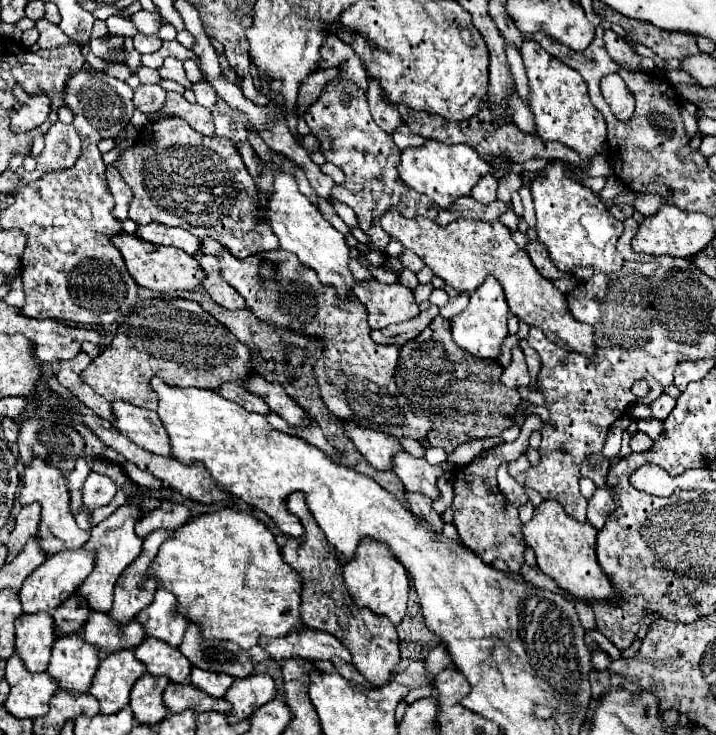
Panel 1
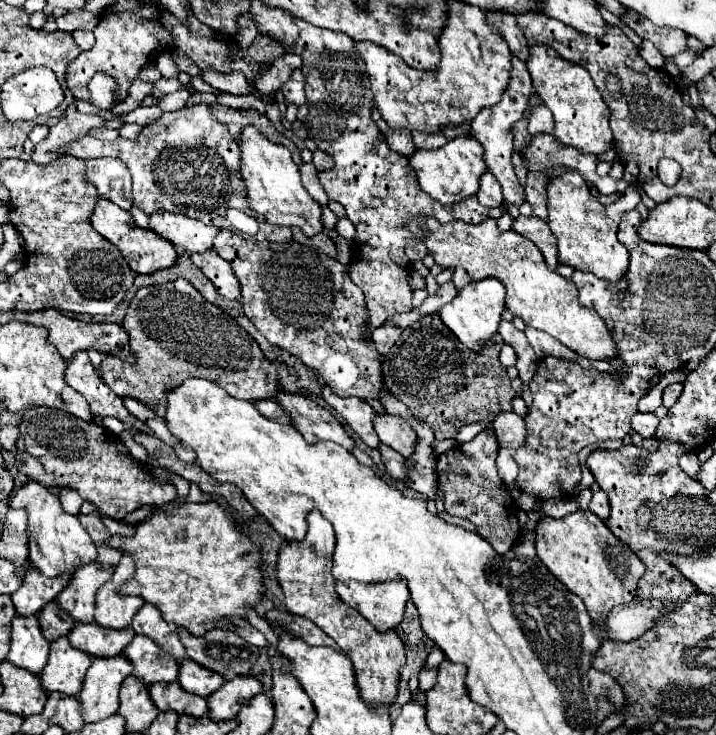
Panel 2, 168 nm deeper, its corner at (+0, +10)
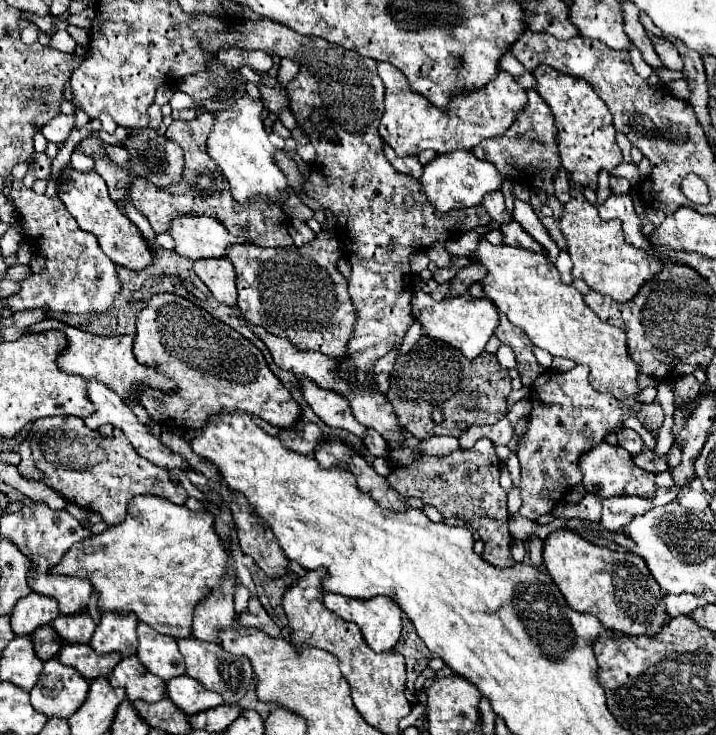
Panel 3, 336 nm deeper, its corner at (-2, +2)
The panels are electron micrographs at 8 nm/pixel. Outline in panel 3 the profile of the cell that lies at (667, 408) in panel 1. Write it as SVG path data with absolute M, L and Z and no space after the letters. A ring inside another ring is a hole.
M690 374L690 376L682 376L680 380L676 380L676 396L680 400L686 400L686 398L694 398L700 390L700 382Z

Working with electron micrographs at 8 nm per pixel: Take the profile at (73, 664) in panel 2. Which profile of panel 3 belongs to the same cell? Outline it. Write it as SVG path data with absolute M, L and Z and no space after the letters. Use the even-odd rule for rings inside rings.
M50 658L44 664L44 670L42 670L36 686L30 690L30 704L34 706L34 710L42 712L48 718L52 718L52 716L70 718L82 706L82 702L86 700L88 686L90 686L90 682L86 678L82 678L76 670L60 664L58 658Z

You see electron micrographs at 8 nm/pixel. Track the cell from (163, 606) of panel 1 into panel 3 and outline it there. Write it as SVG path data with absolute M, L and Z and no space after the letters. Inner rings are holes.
M138 624L138 662L164 682L184 674L182 654L172 636L162 636L146 624Z

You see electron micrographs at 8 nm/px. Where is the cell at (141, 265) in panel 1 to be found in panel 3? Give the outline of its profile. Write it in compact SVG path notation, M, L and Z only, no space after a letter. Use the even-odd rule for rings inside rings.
M68 162L58 182L58 198L64 202L66 210L76 218L78 226L86 232L92 232L98 238L100 248L108 254L110 260L114 260L114 264L130 268L130 270L142 270L148 264L152 264L154 256L146 240L142 238L140 230L126 218L126 214L118 208L118 204L110 200L106 182L94 170L78 172Z

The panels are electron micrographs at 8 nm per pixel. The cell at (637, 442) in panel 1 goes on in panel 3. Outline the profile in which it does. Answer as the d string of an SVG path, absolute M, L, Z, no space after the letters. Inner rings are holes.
M652 450L640 452L640 454L634 458L634 462L636 462L636 464L642 468L642 470L652 472L652 474L660 474L660 472L668 470L666 458L658 458L658 456L654 456L654 452L652 452Z

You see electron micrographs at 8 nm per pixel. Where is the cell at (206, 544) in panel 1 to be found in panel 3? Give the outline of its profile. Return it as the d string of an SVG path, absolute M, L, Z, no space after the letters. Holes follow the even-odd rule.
M134 496L134 500L128 502L124 522L108 526L104 532L90 534L82 542L76 542L56 564L54 572L90 580L92 588L98 592L100 612L136 614L138 622L152 626L160 634L190 638L194 606L210 592L210 588L218 586L226 570L228 554L222 548L224 544L214 532L212 512L192 512L186 506L172 504L158 496Z

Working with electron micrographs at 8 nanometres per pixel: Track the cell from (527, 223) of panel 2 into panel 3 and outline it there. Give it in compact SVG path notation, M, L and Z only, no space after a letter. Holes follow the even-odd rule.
M508 222L508 224L502 224L500 226L500 232L502 232L502 238L504 238L504 244L506 246L522 246L524 250L532 250L532 252L540 252L544 254L544 248L538 246L538 242L534 242L534 238L530 238L530 234L526 234L518 222Z

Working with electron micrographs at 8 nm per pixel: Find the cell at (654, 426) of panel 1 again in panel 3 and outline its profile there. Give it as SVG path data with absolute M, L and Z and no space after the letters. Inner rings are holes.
M624 428L622 432L618 432L618 446L620 446L620 448L624 448L628 454L636 456L636 454L640 454L640 450L642 450L644 442L642 442L642 438L640 438L634 430Z

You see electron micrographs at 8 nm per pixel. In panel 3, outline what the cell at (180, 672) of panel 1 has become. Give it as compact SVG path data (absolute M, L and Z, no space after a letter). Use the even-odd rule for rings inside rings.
M126 656L118 662L118 666L108 676L114 688L124 688L126 698L130 702L144 700L144 702L158 702L166 696L166 682L150 674L136 656Z

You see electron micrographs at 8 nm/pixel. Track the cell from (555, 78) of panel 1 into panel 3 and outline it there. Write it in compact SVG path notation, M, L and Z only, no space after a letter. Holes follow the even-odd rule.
M538 66L532 74L536 78L536 92L552 108L560 132L558 148L560 148L562 168L570 174L572 182L588 188L596 188L600 170L610 172L618 164L622 164L622 152L614 140L616 130L610 118L610 110L606 110L606 104L594 94L592 86L580 78L566 76L550 66Z

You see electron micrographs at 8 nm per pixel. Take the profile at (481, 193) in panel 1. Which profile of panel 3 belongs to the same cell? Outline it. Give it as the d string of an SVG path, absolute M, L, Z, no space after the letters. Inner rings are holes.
M498 190L498 192L490 192L486 194L482 206L488 210L490 218L496 220L498 224L504 224L504 222L512 222L512 214L506 210L506 204L504 204L504 194Z

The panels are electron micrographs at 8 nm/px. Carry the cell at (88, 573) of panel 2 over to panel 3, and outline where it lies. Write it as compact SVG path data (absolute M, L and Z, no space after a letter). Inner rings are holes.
M84 612L76 616L58 616L52 622L52 628L66 644L88 644L96 626L92 618Z

